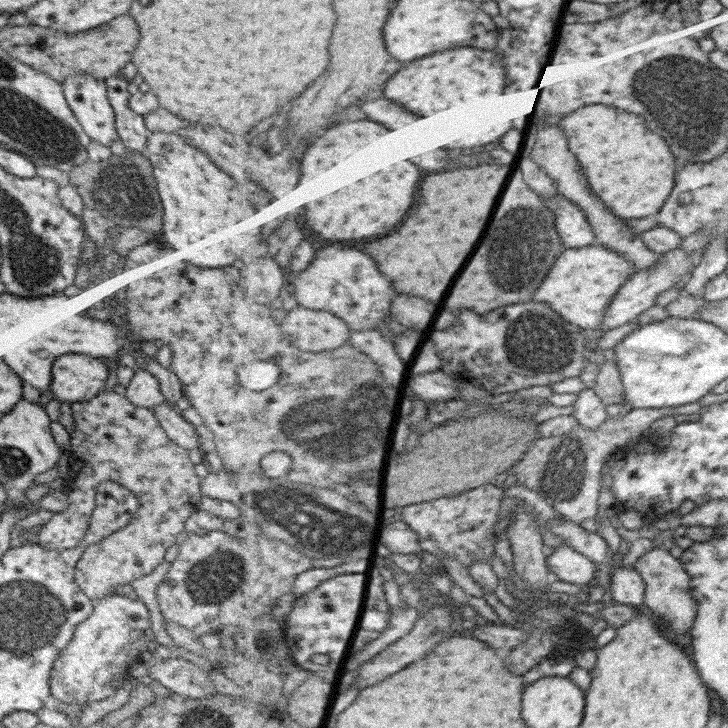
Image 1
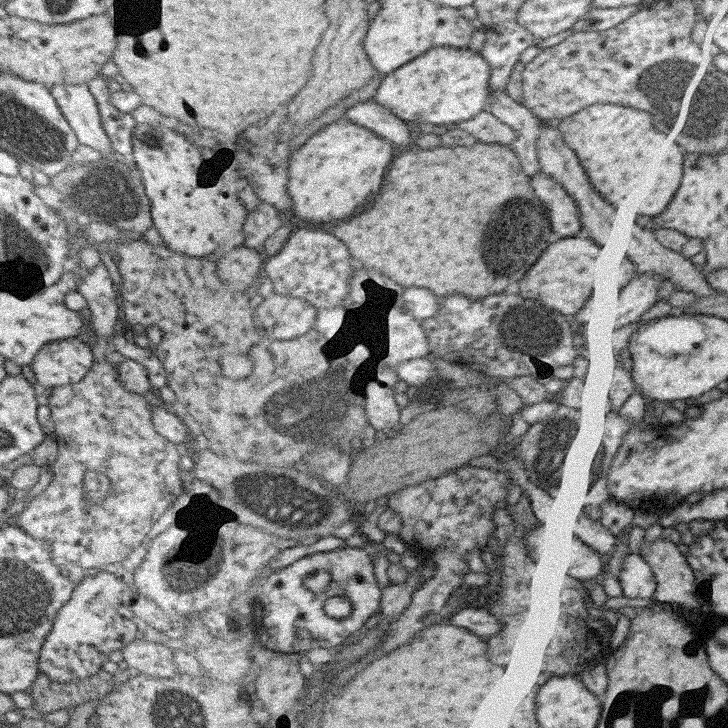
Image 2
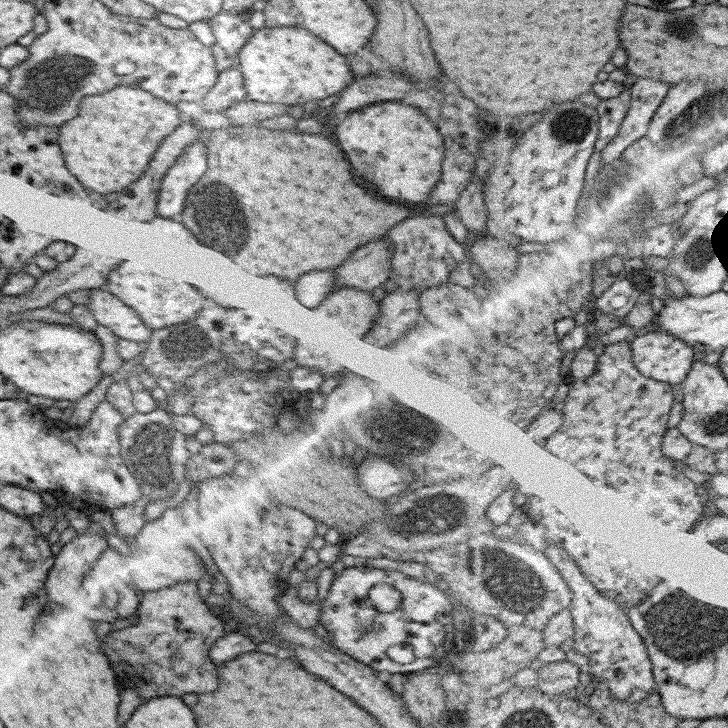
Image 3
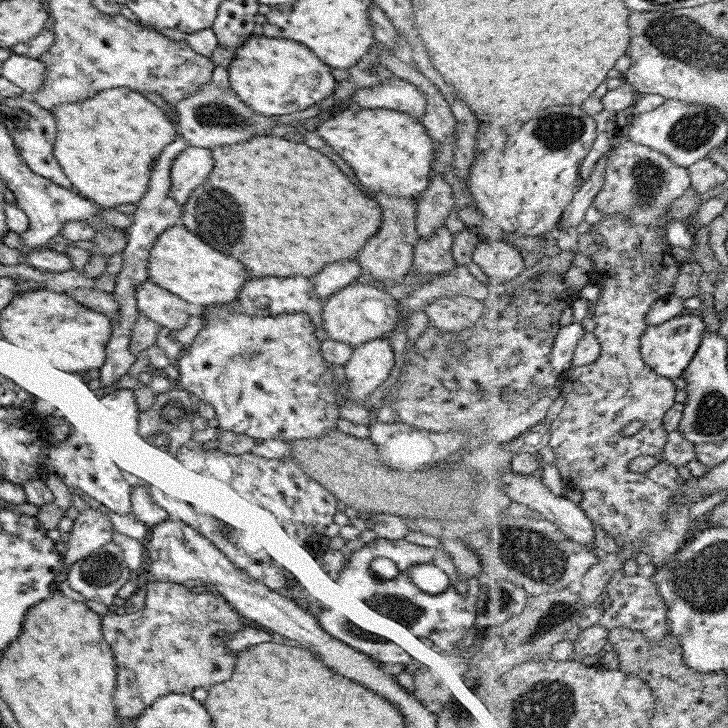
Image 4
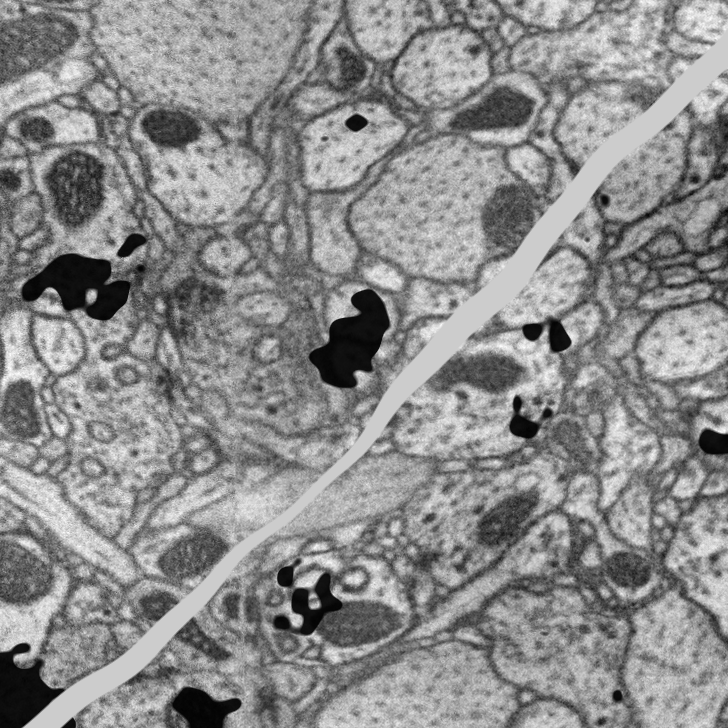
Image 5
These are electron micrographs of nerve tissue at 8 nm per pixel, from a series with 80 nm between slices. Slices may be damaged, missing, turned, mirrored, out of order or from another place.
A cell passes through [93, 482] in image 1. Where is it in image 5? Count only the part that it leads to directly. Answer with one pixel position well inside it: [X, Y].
[95, 251]

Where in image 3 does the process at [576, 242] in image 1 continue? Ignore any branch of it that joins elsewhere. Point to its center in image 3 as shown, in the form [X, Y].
[189, 165]

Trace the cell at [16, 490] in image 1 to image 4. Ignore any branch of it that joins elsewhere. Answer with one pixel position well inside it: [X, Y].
[713, 413]

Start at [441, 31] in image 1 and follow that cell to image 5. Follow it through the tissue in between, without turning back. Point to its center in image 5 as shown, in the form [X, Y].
[384, 16]

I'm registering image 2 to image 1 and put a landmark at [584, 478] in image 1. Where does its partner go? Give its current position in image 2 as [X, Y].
[597, 472]

